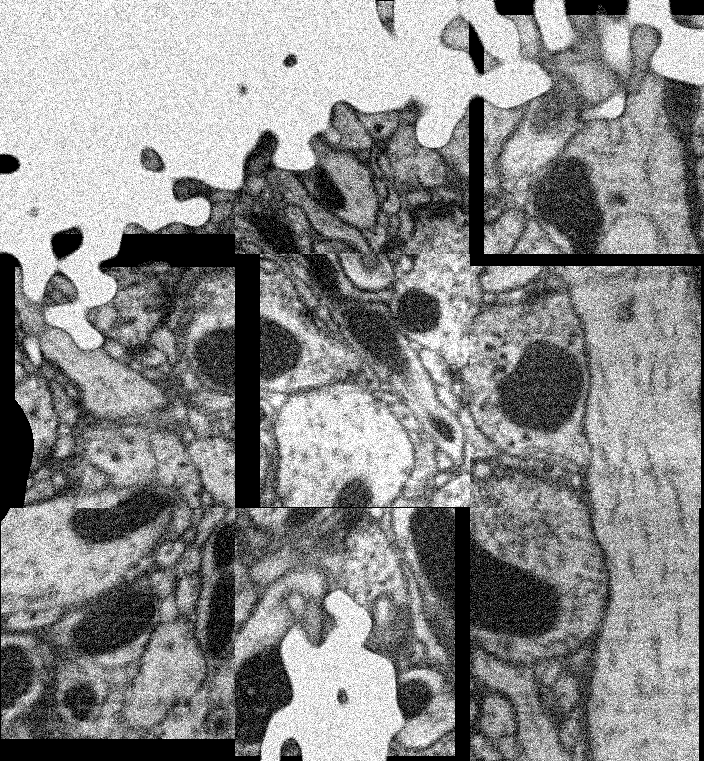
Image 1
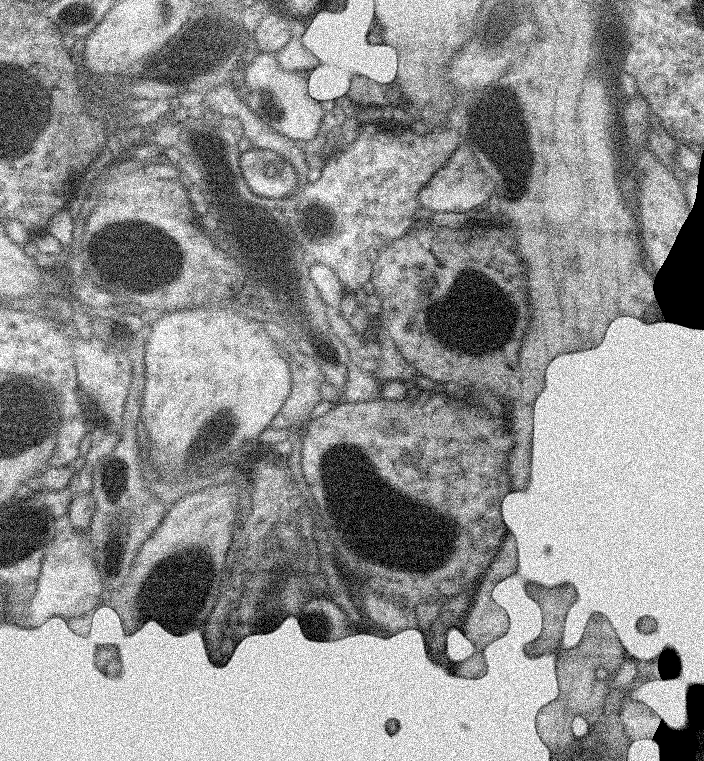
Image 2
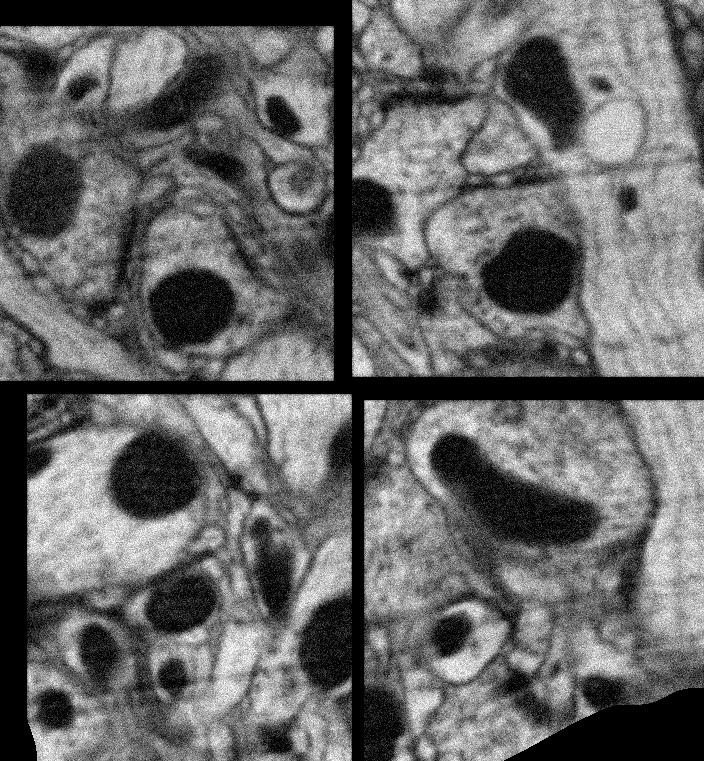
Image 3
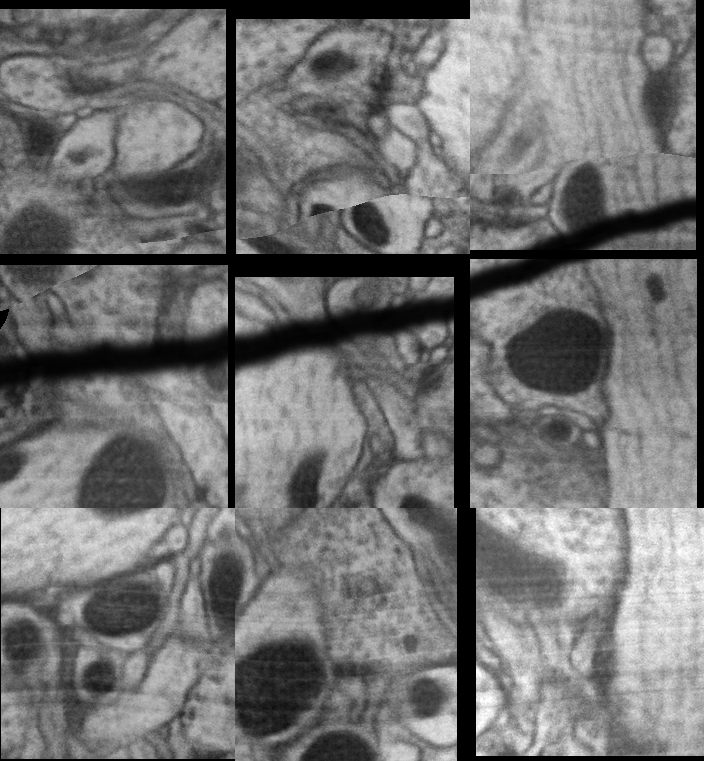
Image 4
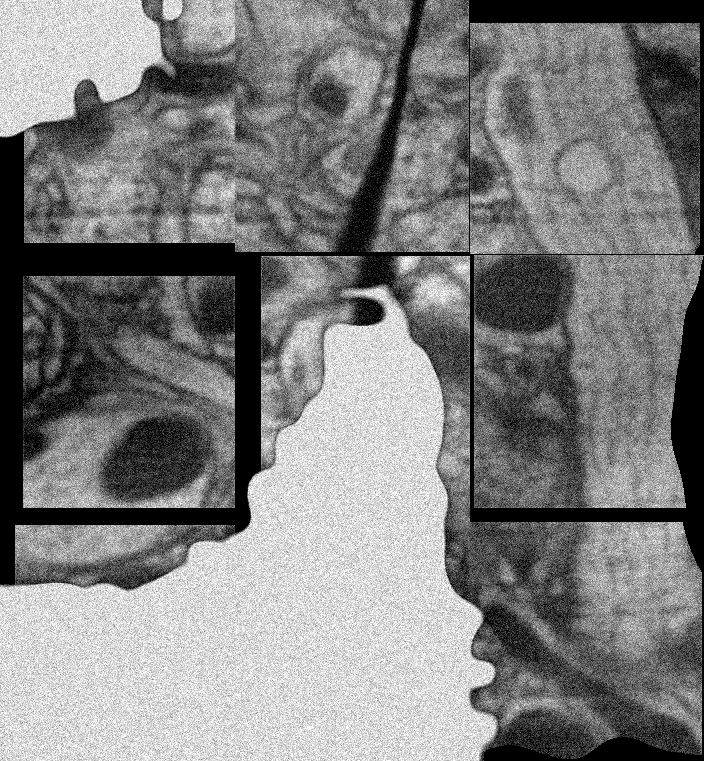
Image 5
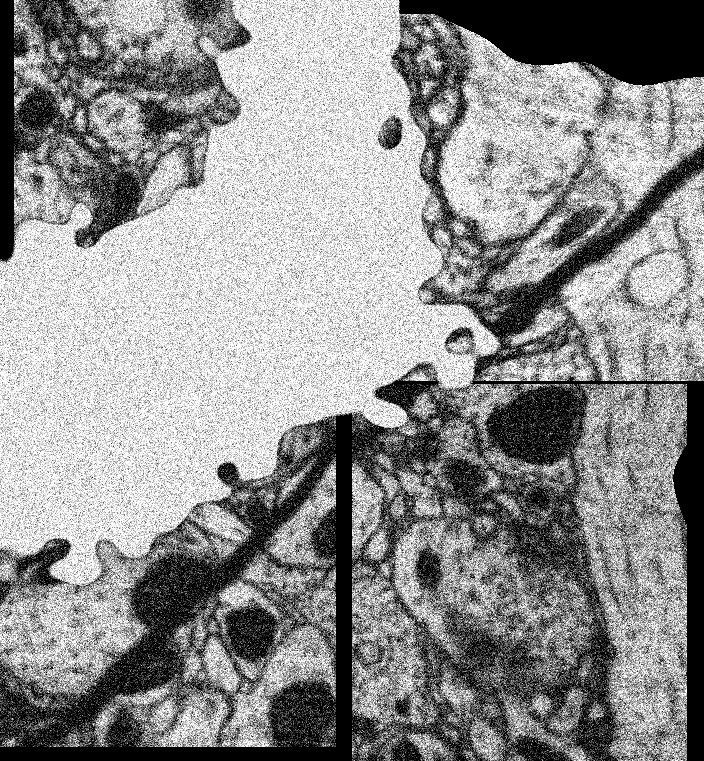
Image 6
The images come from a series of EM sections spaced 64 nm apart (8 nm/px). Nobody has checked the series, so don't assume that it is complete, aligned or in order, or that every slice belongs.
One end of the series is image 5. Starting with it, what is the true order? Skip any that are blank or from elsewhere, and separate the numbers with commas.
5, 6, 4, 3, 1, 2

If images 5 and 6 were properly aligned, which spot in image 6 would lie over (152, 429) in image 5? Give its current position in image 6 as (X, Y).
(182, 562)

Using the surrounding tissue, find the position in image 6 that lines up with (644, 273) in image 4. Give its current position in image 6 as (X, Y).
(655, 337)

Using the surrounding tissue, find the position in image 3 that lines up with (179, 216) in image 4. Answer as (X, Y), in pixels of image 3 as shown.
(169, 141)

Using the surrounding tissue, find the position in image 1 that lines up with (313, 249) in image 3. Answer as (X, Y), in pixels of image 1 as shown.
(382, 322)

